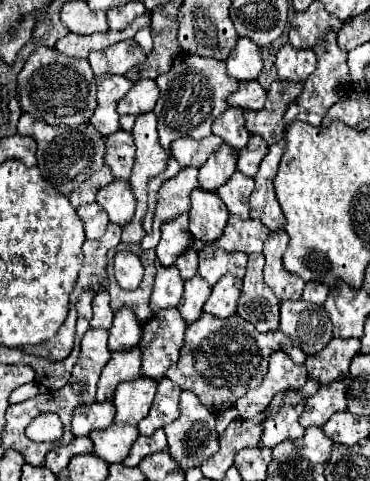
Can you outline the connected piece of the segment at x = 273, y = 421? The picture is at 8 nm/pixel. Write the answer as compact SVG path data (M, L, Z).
M289 389L287 401L283 409L277 415L269 415L265 425L263 425L263 437L261 445L273 449L285 439L299 439L303 437L305 429L299 423L299 415L303 413L303 401L297 395L295 389Z

